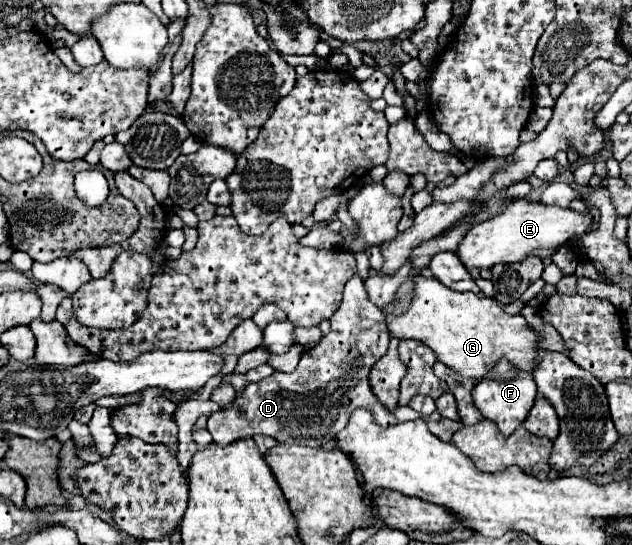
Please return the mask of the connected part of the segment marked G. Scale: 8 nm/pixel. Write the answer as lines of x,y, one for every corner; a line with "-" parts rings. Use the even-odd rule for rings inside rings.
416,275
412,285
414,285
414,293
412,293
412,299
410,299
410,305
406,307
406,311
402,315
392,315
392,313
386,315
388,333
392,337
422,341
436,353
438,361
442,361
444,365
462,373
464,377
472,377
478,381
480,381
480,377
486,377
486,373
492,369
492,365
500,357
506,357
510,363
514,363
522,371
528,371
528,373
532,371
532,367
536,365
538,335
534,329
530,329
530,325
526,323
526,319
522,315
504,313
504,309
498,305
498,301
494,301
490,297
478,297
472,291
468,291
468,293
452,291
446,285
442,285
440,281
436,281
434,277

